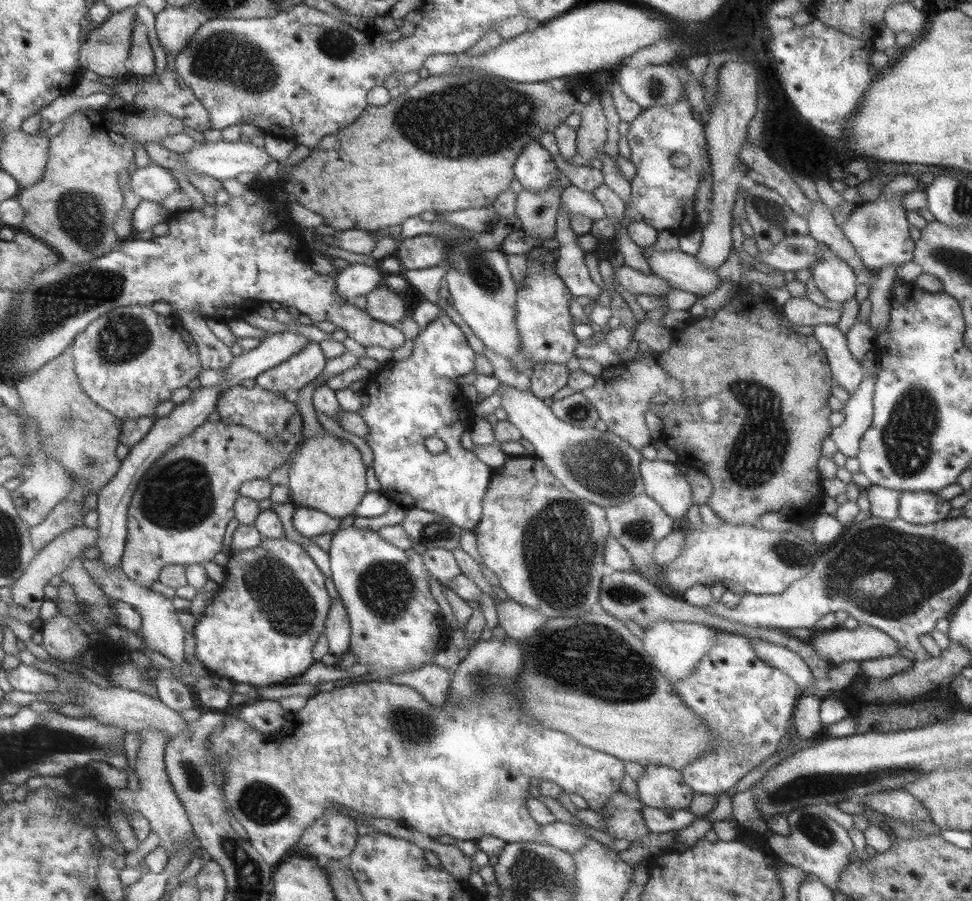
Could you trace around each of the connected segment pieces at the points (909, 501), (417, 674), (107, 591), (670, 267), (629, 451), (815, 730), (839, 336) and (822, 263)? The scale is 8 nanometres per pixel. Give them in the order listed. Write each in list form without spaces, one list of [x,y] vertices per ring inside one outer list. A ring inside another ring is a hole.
[[[904,491],[898,499],[898,518],[912,525],[925,525],[931,522],[938,522],[951,512],[949,502],[940,500],[937,494],[930,491]]]
[[[431,662],[419,669],[389,676],[387,680],[393,684],[403,684],[413,688],[423,696],[425,702],[433,706],[443,706],[447,702],[447,690],[451,678],[447,668]]]
[[[82,558],[83,569],[89,573],[93,583],[100,588],[100,590],[111,600],[117,600],[129,604],[134,608],[135,612],[140,616],[140,631],[143,637],[143,645],[151,651],[161,653],[165,658],[173,662],[172,672],[176,675],[183,676],[180,673],[179,666],[181,662],[186,662],[183,655],[183,628],[177,620],[177,610],[172,606],[171,598],[165,598],[157,592],[151,592],[145,586],[135,584],[133,580],[129,580],[125,576],[125,572],[121,570],[120,566],[117,568],[105,568],[98,559],[87,560]]]
[[[678,248],[670,251],[651,249],[645,260],[657,278],[665,280],[677,290],[704,296],[715,290],[721,282],[716,270],[699,265],[693,255],[685,254]]]
[[[501,385],[500,407],[506,412],[507,420],[517,428],[520,436],[533,446],[533,456],[540,460],[546,470],[577,500],[591,502],[593,505],[606,508],[619,506],[631,498],[644,493],[644,485],[640,478],[640,463],[643,458],[640,451],[635,450],[621,437],[595,427],[576,427],[557,418],[550,407],[542,399],[533,396],[529,391],[518,390],[509,385]]]
[[[801,694],[796,700],[792,722],[797,739],[814,741],[823,735],[825,726],[819,718],[820,702],[821,699],[815,695]]]
[[[817,324],[812,335],[825,351],[831,370],[832,384],[837,384],[849,395],[855,392],[863,378],[864,369],[851,357],[845,335],[836,325],[831,324]]]
[[[829,248],[812,270],[812,279],[819,292],[829,304],[839,307],[855,294],[855,273],[853,269],[834,256]]]

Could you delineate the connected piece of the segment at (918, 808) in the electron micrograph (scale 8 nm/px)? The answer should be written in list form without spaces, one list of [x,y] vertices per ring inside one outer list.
[[[889,789],[863,795],[863,802],[881,814],[901,821],[931,821],[927,808],[903,789]]]

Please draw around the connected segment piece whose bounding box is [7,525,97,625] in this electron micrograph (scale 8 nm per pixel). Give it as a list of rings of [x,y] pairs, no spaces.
[[[77,525],[75,528],[71,528],[71,530],[67,530],[67,532],[53,538],[51,543],[48,543],[37,554],[34,554],[23,574],[10,584],[11,604],[7,605],[7,615],[15,618],[17,622],[25,622],[25,624],[29,625],[32,620],[37,618],[40,605],[45,599],[43,586],[53,576],[59,576],[61,571],[67,567],[69,561],[75,559],[75,557],[81,557],[85,547],[94,547],[96,541],[96,529],[89,529],[83,525]]]

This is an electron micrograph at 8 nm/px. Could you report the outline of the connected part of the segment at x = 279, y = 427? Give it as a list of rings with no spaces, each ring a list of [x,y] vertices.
[[[242,385],[227,388],[227,390],[217,398],[215,410],[217,410],[219,414],[219,421],[221,421],[221,423],[243,425],[243,427],[259,433],[263,439],[273,439],[273,437],[277,437],[277,433],[283,431],[283,428],[289,425],[289,417],[292,413],[293,416],[300,416],[295,402],[289,402],[289,400],[281,398],[279,394],[269,390],[263,390],[257,385],[250,388],[245,388]]]

